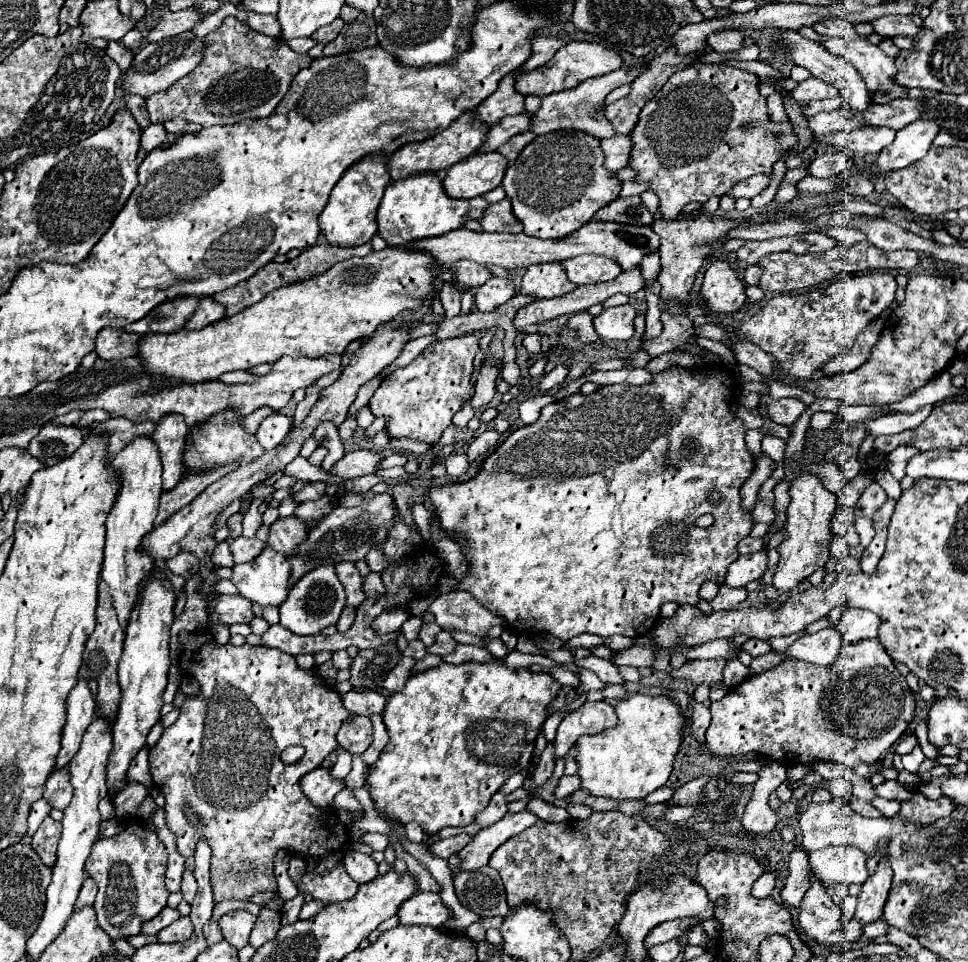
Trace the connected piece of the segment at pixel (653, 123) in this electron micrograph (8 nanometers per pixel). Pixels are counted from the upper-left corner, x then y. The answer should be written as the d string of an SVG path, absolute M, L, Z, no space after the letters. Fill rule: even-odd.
M694 63L668 79L668 83L660 89L660 93L646 103L640 119L636 123L636 131L632 131L632 157L630 167L638 171L636 181L650 183L650 189L660 199L660 213L666 219L676 219L684 205L690 201L706 203L710 197L722 197L730 187L738 181L748 179L752 175L772 173L772 165L782 157L784 151L792 149L798 143L798 135L790 121L778 123L778 129L788 133L788 139L770 139L766 135L766 127L772 125L768 117L766 99L758 93L758 77L754 73L742 71L732 65L704 65ZM750 123L748 129L742 125Z

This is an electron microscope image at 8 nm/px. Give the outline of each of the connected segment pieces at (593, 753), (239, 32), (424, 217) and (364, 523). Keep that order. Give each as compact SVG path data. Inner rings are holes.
M630 693L616 705L618 725L600 735L584 735L576 743L576 763L580 789L594 797L606 799L644 799L648 793L662 787L670 773L680 747L682 715L674 699L660 695L648 697Z
M226 17L220 29L208 33L202 43L204 51L198 67L166 91L146 99L146 111L152 123L182 117L202 127L210 127L234 125L242 119L268 117L286 95L290 79L312 63L308 53L294 53L284 39L262 35L240 23L236 17Z
M434 173L412 175L408 179L388 183L382 203L378 207L378 235L390 247L408 245L416 239L440 237L454 229L464 227L468 219L482 219L486 207L488 207L488 201L484 197L476 197L468 201L450 199L446 191L442 189L440 179Z
M364 493L364 499L360 505L356 507L342 507L338 505L332 513L328 513L326 517L322 517L316 527L312 527L308 531L308 539L306 543L300 545L298 555L290 557L290 565L292 565L292 579L290 579L290 587L296 579L300 579L302 575L306 575L308 571L326 565L326 563L338 563L338 561L364 561L364 557L368 555L370 549L382 545L388 539L388 531L394 527L394 505L392 505L392 497L388 493L378 495L378 493Z

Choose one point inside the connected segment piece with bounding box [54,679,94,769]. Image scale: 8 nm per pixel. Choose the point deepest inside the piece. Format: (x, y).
(79, 704)

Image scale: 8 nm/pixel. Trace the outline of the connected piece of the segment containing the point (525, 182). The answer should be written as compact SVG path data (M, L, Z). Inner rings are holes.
M554 131L538 135L522 149L516 163L506 169L502 187L526 235L560 239L580 229L600 207L614 201L620 195L622 181L604 167L600 139L584 131Z

